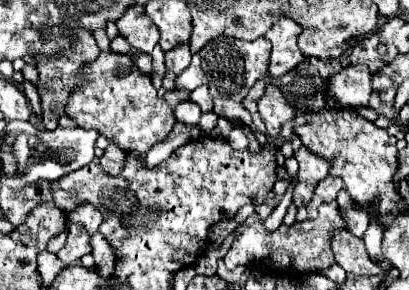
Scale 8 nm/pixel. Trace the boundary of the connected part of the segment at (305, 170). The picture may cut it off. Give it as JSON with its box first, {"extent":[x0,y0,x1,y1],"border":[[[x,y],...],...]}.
{"extent":[293,146,329,206],"border":[[[303,146],[295,152],[295,158],[299,162],[299,172],[297,172],[297,186],[293,192],[293,204],[307,206],[313,198],[313,188],[327,176],[329,162],[309,154],[307,148]]]}

